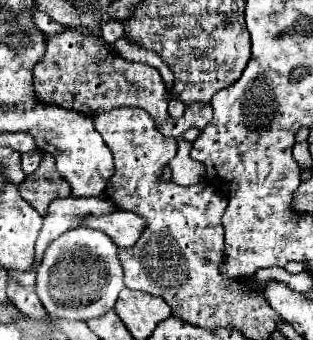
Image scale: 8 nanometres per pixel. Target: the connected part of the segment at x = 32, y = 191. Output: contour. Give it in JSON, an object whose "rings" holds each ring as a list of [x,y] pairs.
{"rings":[[[44,153],[38,169],[32,175],[26,175],[24,183],[18,185],[18,191],[42,217],[46,217],[46,207],[54,199],[68,197],[70,185],[58,173],[54,157],[50,153]]]}

